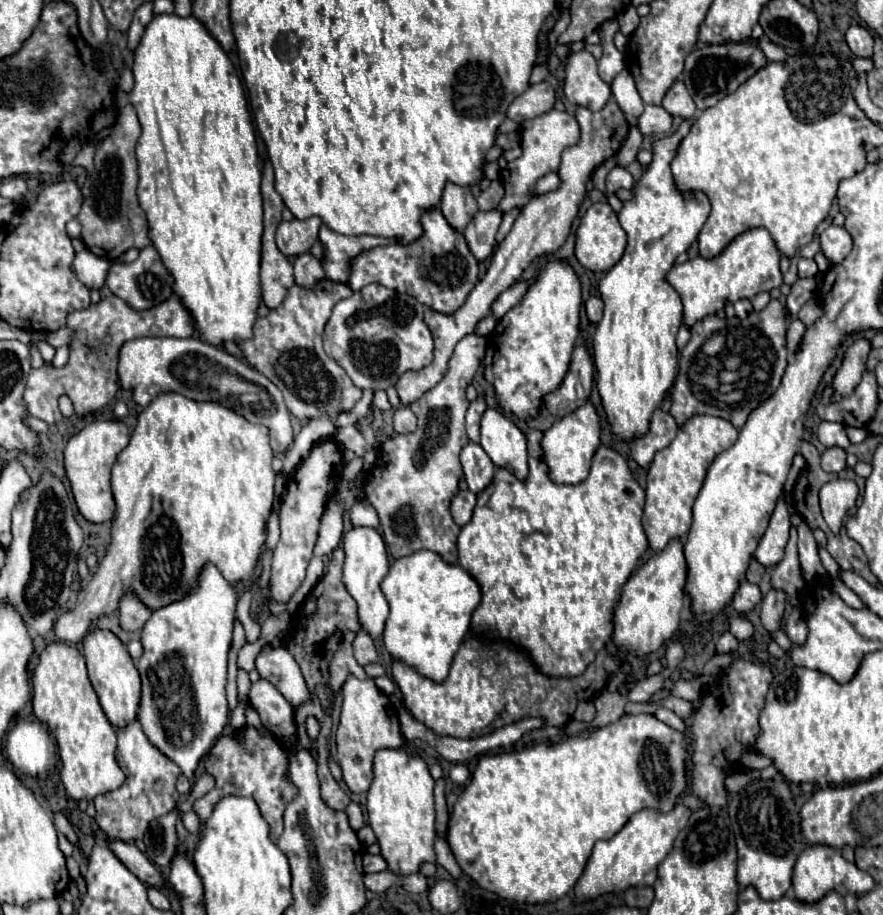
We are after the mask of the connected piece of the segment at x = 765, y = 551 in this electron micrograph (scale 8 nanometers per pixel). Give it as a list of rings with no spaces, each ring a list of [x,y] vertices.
[[[781,497],[777,501],[777,507],[771,515],[769,527],[755,551],[755,559],[765,565],[765,567],[773,567],[783,559],[785,553],[785,545],[789,539],[789,527],[791,527],[791,519],[789,519],[789,511],[785,505],[785,499]]]

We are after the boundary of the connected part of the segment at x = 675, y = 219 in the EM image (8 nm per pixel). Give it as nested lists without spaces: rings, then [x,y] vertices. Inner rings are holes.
[[[695,118],[685,119],[677,133],[667,137],[665,141],[657,141],[653,147],[653,161],[643,173],[643,177],[635,183],[635,197],[623,203],[619,213],[619,223],[625,229],[629,243],[621,261],[607,271],[607,275],[599,283],[601,299],[605,303],[603,319],[597,325],[593,337],[593,359],[597,369],[597,389],[601,395],[601,403],[611,425],[613,435],[619,441],[631,441],[635,435],[643,435],[647,431],[647,423],[651,423],[651,411],[661,405],[667,391],[671,389],[677,375],[677,347],[675,337],[683,319],[683,305],[677,291],[665,281],[665,275],[673,267],[677,255],[685,253],[689,245],[697,239],[703,223],[709,217],[709,201],[703,193],[679,193],[673,183],[673,175],[669,163],[675,155],[679,141],[687,135],[687,131],[696,122]]]

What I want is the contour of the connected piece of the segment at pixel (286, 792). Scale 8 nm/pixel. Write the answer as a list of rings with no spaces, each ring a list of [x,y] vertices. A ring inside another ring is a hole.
[[[245,727],[241,731],[241,739],[237,739],[235,735],[219,737],[215,747],[209,751],[209,755],[203,761],[205,771],[215,779],[215,787],[193,803],[193,811],[199,815],[201,823],[205,823],[211,817],[211,811],[215,809],[215,803],[219,803],[219,799],[227,795],[251,797],[257,801],[257,807],[263,819],[269,823],[269,829],[271,829],[269,837],[277,841],[283,829],[285,805],[293,801],[297,795],[295,785],[289,779],[291,755],[293,753],[287,747],[283,747],[275,735],[271,733],[265,735],[255,727]]]

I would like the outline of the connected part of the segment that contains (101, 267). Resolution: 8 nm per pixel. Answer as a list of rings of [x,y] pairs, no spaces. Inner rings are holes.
[[[83,249],[81,253],[75,255],[71,267],[73,267],[73,273],[77,275],[77,279],[81,283],[85,283],[89,289],[93,289],[93,287],[101,289],[103,283],[105,283],[105,275],[109,271],[109,261],[99,259],[91,251]]]

